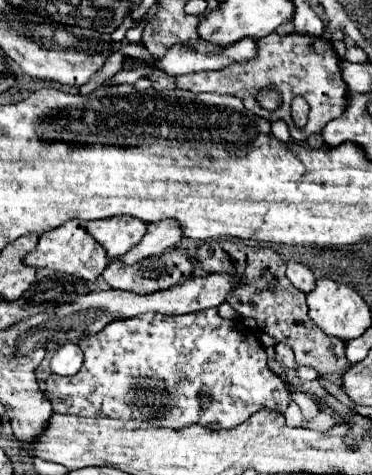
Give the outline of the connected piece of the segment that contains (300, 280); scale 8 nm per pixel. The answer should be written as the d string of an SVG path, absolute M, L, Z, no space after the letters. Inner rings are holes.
M289 261L289 263L287 263L287 277L289 277L289 281L291 281L301 293L309 293L309 291L313 291L313 287L315 287L315 277L313 277L311 269L305 267L305 265L301 265L301 263Z

